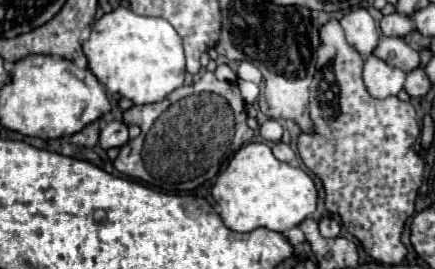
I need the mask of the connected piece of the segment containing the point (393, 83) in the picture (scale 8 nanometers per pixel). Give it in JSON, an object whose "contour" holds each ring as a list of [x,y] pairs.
{"contour":[[[371,54],[365,60],[363,82],[373,98],[389,98],[389,96],[397,96],[401,92],[403,82],[405,82],[405,72],[399,68],[387,66],[383,60],[379,60]]]}

